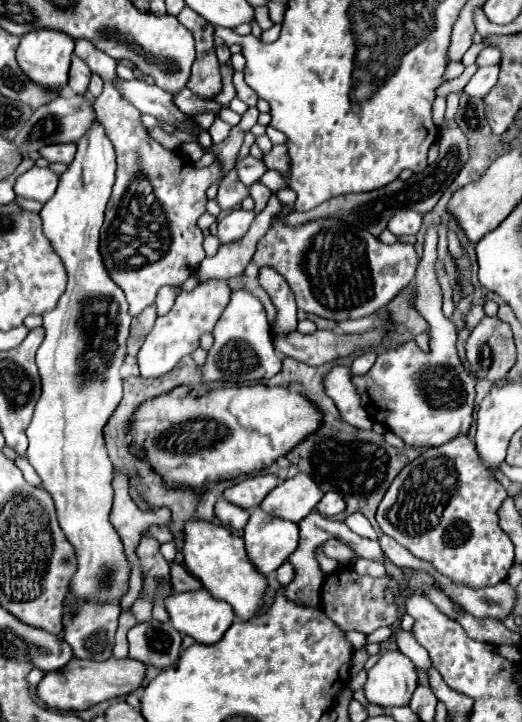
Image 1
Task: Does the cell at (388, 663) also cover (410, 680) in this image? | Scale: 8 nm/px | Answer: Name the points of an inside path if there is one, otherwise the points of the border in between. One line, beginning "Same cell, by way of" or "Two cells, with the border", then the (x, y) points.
Same cell, by way of (401, 666)

